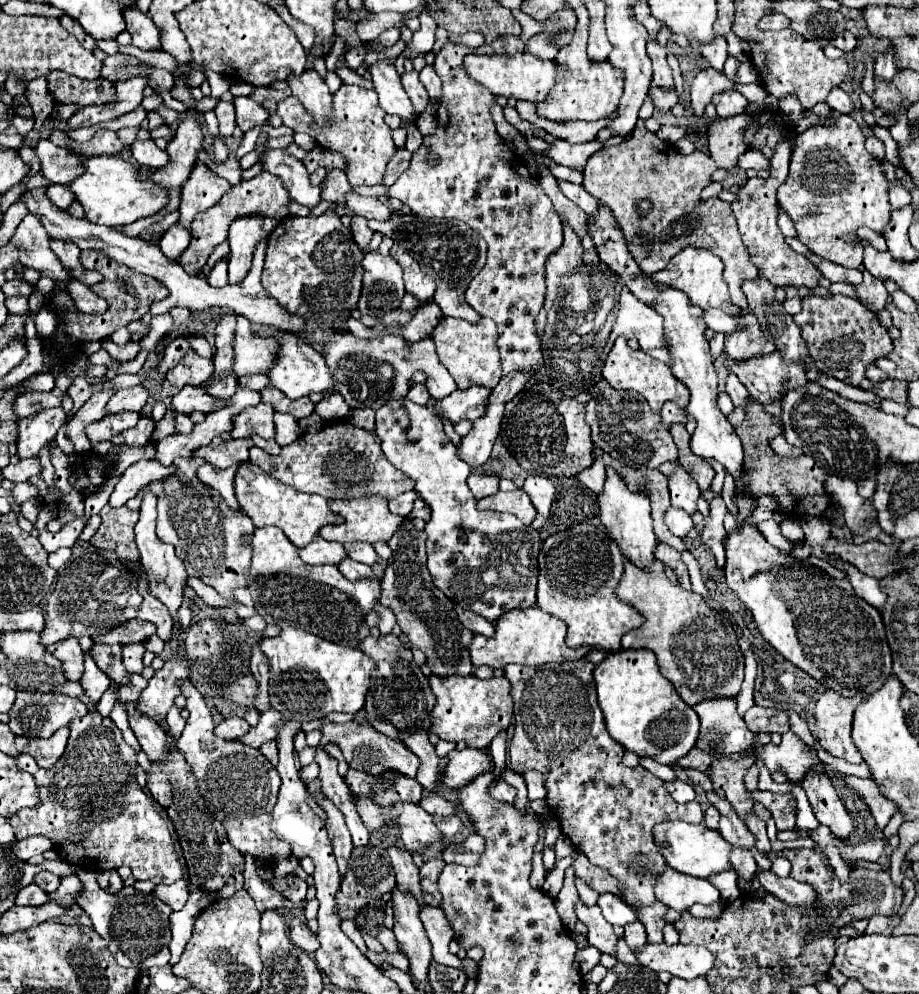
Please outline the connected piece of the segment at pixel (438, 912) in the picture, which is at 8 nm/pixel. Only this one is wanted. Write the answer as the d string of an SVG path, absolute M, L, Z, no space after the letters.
M423 906L423 910L419 912L419 918L423 922L423 928L427 932L427 938L431 942L431 950L433 950L433 960L453 966L457 970L463 970L463 962L453 956L449 952L449 942L453 940L453 930L443 914L441 908L433 908L433 906Z

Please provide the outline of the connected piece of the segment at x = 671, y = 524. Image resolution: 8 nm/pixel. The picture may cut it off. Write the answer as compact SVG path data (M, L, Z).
M669 506L669 510L665 512L665 524L675 536L685 536L693 528L691 516L677 506Z

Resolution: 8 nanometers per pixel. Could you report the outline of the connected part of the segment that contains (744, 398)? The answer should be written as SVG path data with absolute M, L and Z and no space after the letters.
M733 374L727 376L727 394L729 394L729 398L733 400L733 404L737 408L745 408L749 404L749 392L747 392L747 388Z

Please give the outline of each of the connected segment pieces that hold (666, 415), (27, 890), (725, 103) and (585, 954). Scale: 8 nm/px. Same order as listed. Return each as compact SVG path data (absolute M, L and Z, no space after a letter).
M667 402L667 404L663 406L663 410L661 410L661 418L663 418L663 426L665 426L667 430L669 430L669 426L675 424L675 422L681 422L681 424L687 422L685 410L681 410L675 402Z
M29 884L19 890L15 904L17 906L39 906L39 904L45 904L47 900L49 900L49 896L45 892L41 892L41 888L37 888L37 884Z
M725 90L713 96L713 104L717 106L717 116L719 118L729 118L729 116L737 116L741 112L745 112L747 108L747 98L737 92L737 90Z
M593 946L583 948L583 950L577 950L573 968L575 968L579 974L587 974L595 964L599 964L599 956L601 956L601 952L599 952L597 948L593 948Z

